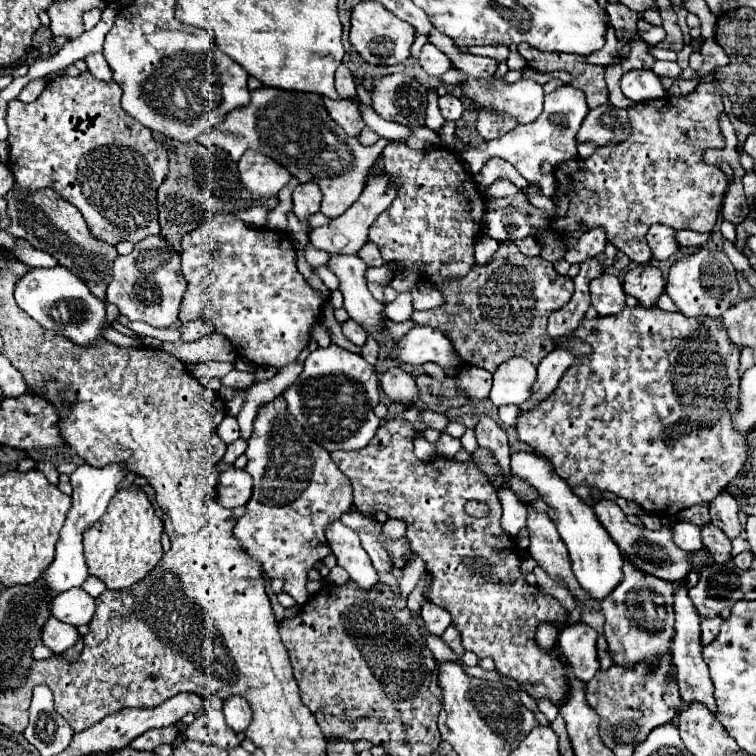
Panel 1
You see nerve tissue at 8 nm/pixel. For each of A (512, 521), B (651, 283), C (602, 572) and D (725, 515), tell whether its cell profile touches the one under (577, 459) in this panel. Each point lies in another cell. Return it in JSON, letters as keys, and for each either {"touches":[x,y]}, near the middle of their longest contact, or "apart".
{"A":"apart","B":{"touches":[645,307]},"C":{"touches":[556,472]},"D":{"touches":[717,495]}}

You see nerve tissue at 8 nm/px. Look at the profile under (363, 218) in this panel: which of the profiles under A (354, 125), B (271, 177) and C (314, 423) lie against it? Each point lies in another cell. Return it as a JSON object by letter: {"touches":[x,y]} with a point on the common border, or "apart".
{"A":"apart","B":"apart","C":"apart"}

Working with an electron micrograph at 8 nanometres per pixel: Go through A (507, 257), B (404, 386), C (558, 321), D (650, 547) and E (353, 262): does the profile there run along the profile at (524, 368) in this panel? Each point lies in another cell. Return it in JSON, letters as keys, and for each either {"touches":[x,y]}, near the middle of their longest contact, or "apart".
{"A":{"touches":[515,356]},"B":"apart","C":"apart","D":"apart","E":"apart"}

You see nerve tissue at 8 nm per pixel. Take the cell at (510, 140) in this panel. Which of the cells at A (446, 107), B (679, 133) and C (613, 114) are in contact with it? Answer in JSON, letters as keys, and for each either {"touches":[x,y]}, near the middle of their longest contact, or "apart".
{"A":"apart","B":{"touches":[555,182]},"C":{"touches":[580,126]}}

